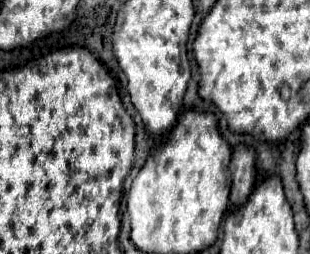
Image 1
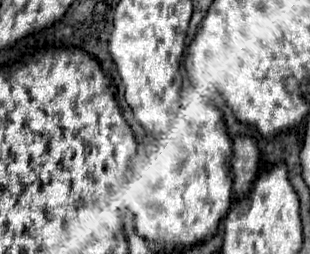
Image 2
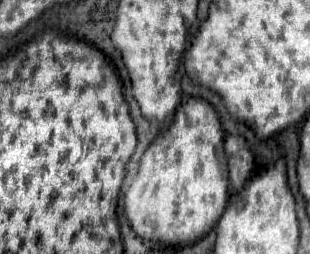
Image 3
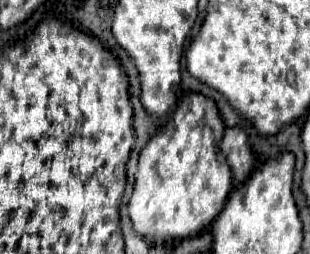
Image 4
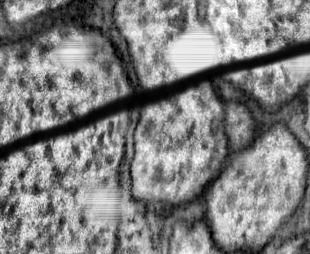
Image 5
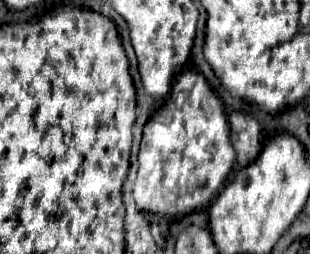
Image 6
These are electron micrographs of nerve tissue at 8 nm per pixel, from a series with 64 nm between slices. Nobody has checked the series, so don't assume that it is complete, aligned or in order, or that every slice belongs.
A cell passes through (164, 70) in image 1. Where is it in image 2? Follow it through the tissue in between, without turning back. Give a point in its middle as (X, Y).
(151, 24)

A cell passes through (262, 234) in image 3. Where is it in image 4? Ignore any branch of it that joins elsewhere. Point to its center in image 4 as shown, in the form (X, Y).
(260, 231)

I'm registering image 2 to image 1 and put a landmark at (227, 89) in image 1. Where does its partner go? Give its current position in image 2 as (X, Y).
(229, 82)

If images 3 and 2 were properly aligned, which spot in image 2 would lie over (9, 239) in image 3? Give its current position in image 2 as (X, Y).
(5, 244)

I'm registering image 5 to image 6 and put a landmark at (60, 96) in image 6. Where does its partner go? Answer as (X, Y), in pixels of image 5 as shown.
(64, 113)

